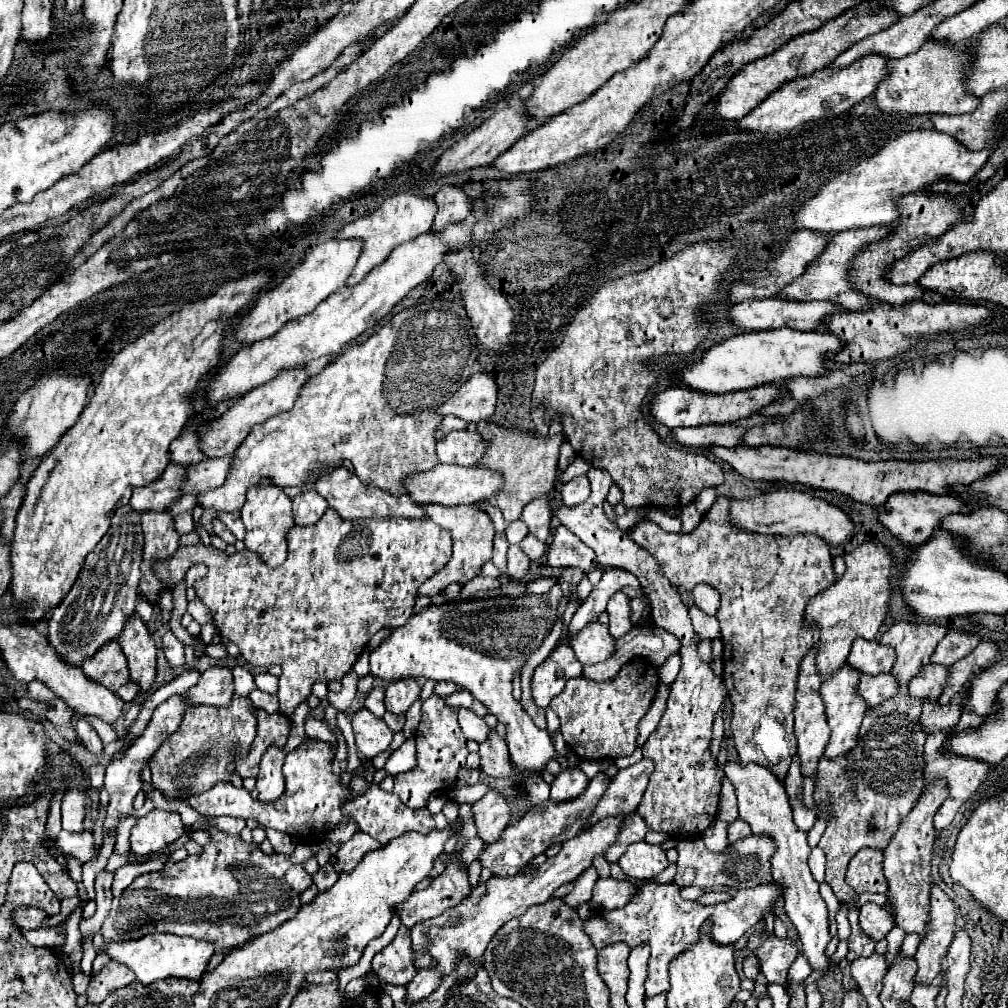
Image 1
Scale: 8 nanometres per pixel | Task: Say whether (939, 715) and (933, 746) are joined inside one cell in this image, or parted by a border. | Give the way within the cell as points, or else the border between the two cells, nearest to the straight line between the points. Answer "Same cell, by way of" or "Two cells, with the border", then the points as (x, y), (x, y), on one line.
Two cells, with the border (928, 735), (936, 733), (945, 733), (950, 731), (950, 729), (955, 728), (955, 726), (957, 726), (958, 724), (959, 718), (961, 717), (963, 710)

